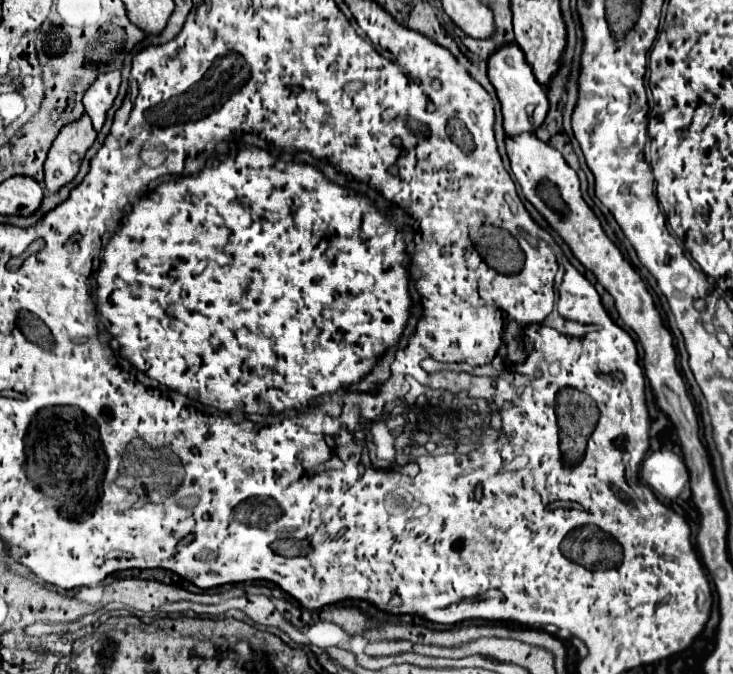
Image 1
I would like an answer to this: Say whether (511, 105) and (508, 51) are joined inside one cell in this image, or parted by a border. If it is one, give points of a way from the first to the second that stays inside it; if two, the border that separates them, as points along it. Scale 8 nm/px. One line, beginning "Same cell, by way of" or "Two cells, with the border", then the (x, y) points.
Same cell, by way of (519, 86), (516, 59)

